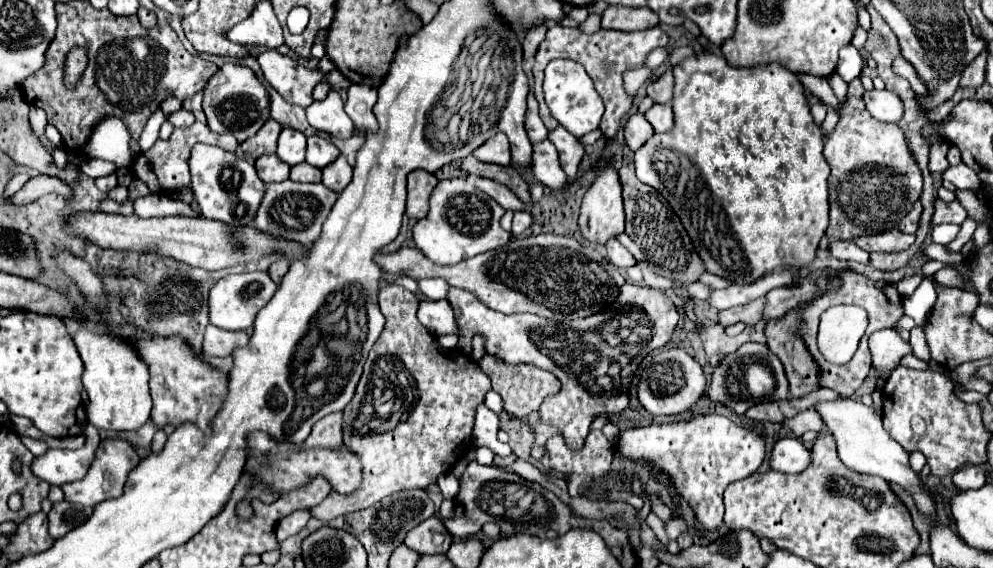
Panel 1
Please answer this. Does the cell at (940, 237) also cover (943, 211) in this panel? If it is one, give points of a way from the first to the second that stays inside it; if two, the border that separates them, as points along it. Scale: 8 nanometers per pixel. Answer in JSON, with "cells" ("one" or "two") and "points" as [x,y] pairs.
{"cells":"two","points":[[931,229],[934,229],[936,226],[945,223],[960,225]]}

